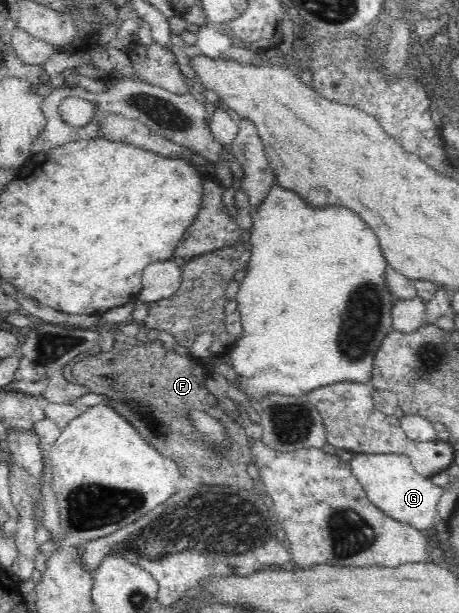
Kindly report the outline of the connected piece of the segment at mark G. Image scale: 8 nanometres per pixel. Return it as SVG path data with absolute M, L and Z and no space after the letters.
M357 453L348 464L370 501L386 515L418 530L435 526L438 520L436 504L443 494L442 487L435 485L431 478L422 476L407 456Z

